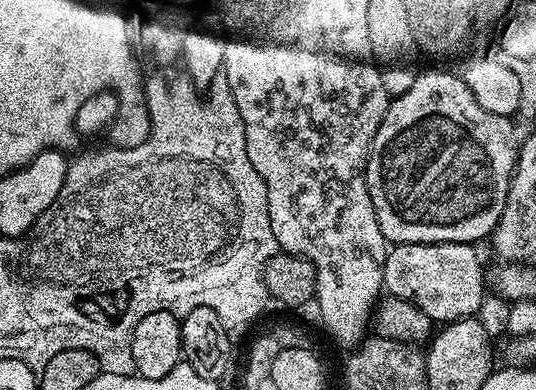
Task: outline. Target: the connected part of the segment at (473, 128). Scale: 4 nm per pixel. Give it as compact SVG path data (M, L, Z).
M423 72L417 75L414 86L406 94L393 99L388 105L382 122L378 126L378 134L372 143L372 151L368 154L368 169L364 171L364 181L370 194L370 202L374 202L374 210L378 218L378 226L382 230L385 241L398 244L470 244L476 240L491 237L496 223L502 218L502 210L506 206L506 198L512 182L512 173L516 171L516 160L520 156L520 145L513 135L511 119L502 114L492 114L478 104L478 99L468 88L464 78L451 76L448 72Z

